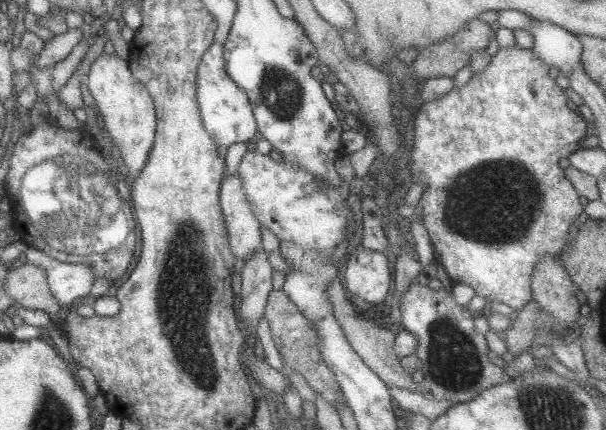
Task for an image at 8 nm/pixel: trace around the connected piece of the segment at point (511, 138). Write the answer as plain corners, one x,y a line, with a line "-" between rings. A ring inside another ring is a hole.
516,44
498,48
495,54
490,56
487,67
481,73
472,75
465,85
451,88
447,94
439,96
436,100
423,102
415,112
413,135
409,136
413,138
413,147
406,168
411,177
408,183
423,183
423,192
418,200
422,208
421,222
433,245
437,264
443,266
454,284
470,286
474,294
485,298
487,303
490,300
497,300
501,304
507,304
515,313
527,300
532,300
531,272
535,270
535,264
545,254
553,256
564,249
567,229
573,223
575,216
582,212
579,193
564,176
564,170
559,168
558,162
560,158
567,159
577,149
579,140
587,136
587,121
579,112
567,108
563,84
559,79
550,78
547,74
549,68
533,54
531,49
523,49

